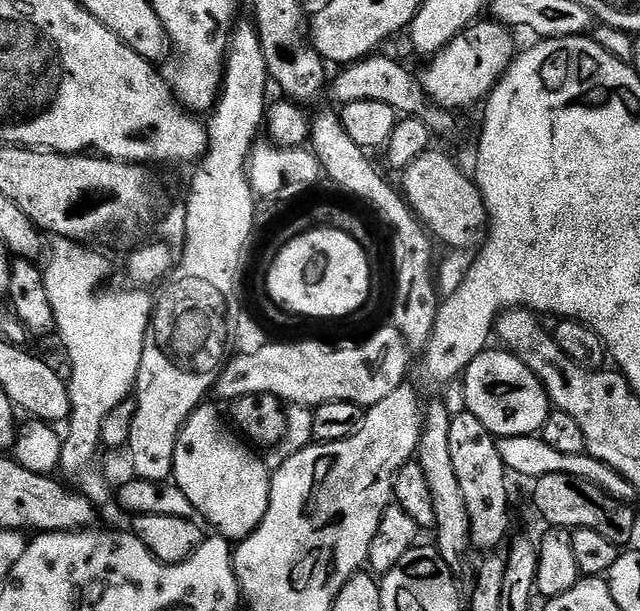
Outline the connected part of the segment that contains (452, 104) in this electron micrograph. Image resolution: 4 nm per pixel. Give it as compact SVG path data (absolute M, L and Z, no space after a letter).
M478 20L459 32L451 44L444 46L424 63L425 71L420 71L419 83L430 103L434 107L441 106L437 108L445 112L458 112L476 102L484 103L513 62L513 34L510 27L492 20Z

